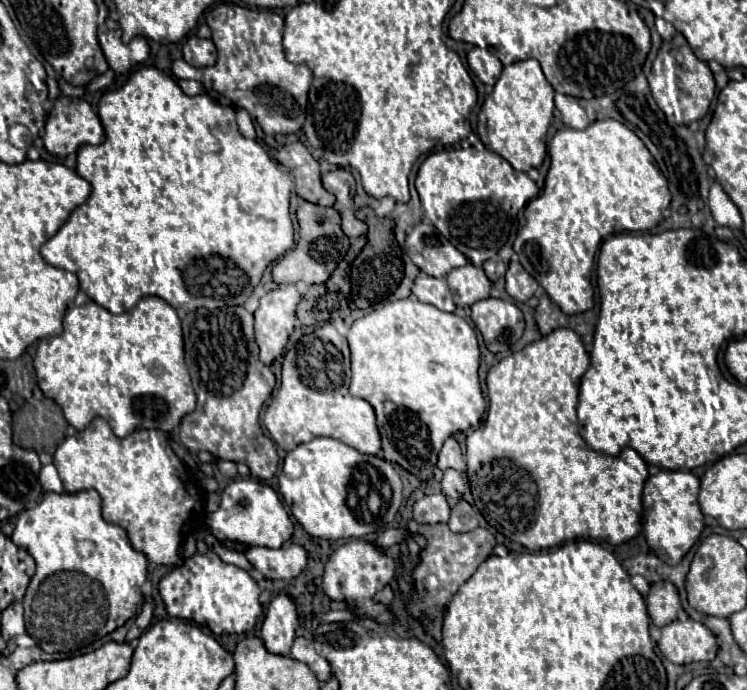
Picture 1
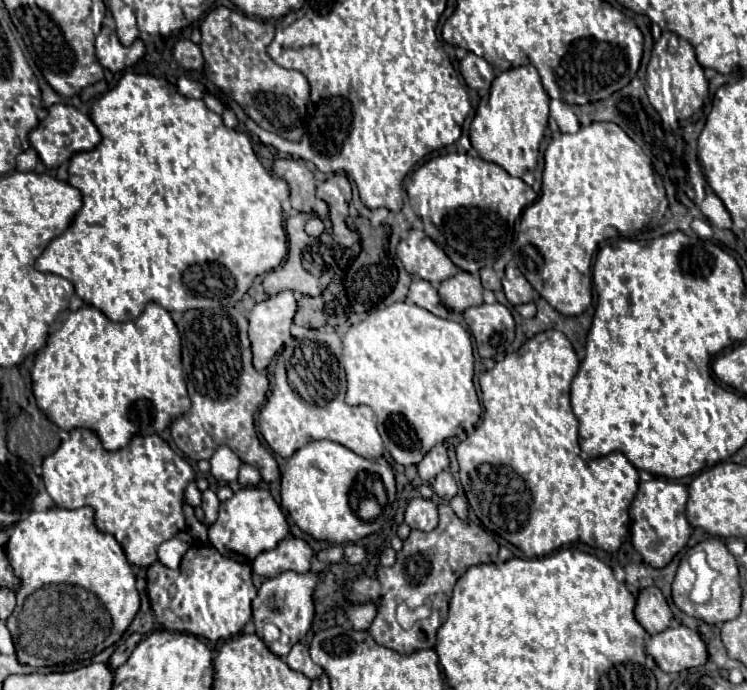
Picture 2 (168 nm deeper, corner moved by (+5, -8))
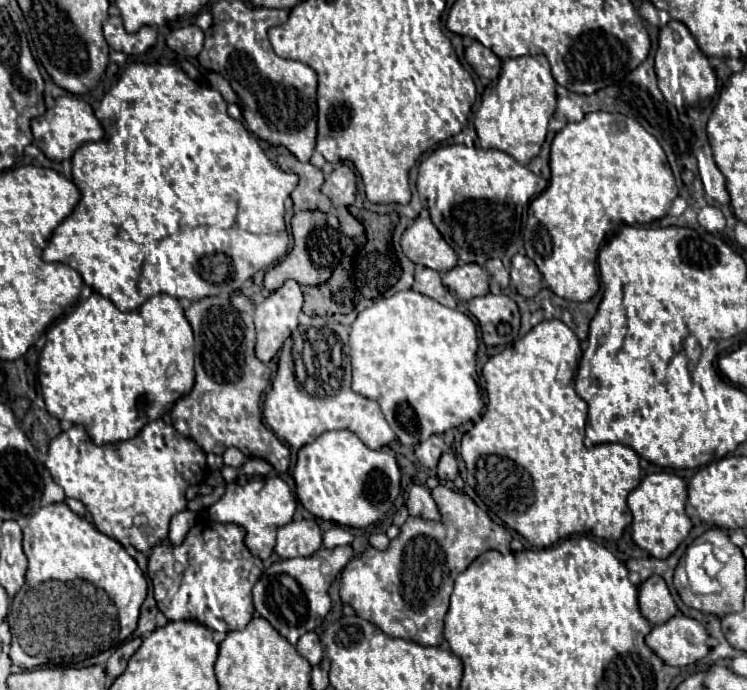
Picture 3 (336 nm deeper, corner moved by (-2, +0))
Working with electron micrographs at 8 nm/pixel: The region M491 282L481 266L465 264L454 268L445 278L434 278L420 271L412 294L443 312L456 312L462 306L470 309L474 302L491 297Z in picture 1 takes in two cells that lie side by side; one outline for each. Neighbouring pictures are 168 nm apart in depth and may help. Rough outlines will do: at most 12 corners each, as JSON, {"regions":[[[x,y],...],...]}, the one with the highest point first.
{"regions":[[[481,266],[451,270],[445,279],[458,309],[491,297]],[[420,271],[412,294],[443,312],[458,310],[445,278]]]}

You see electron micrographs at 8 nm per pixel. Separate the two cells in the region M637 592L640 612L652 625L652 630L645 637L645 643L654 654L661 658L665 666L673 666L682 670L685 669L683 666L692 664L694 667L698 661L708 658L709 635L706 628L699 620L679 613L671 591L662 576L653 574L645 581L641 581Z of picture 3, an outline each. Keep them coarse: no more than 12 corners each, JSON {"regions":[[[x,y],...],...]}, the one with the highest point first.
{"regions":[[[662,576],[638,585],[638,604],[650,625],[680,614]],[[677,614],[652,626],[645,643],[665,666],[708,658],[699,620]]]}

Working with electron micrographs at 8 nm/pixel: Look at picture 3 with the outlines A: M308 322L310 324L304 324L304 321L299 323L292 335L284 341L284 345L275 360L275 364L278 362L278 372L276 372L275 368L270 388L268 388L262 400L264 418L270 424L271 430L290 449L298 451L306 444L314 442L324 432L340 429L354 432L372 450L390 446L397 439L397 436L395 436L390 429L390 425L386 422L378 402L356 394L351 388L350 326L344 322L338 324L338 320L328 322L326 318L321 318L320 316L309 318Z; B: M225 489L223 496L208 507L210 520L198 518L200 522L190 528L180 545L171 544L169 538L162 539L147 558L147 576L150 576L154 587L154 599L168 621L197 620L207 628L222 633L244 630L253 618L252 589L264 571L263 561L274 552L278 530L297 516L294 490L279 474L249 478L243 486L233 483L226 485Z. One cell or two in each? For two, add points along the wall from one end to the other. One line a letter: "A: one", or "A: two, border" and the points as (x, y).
A: one
B: two, border (210, 519), (222, 523), (238, 523), (245, 530), (244, 543), (246, 547), (263, 560)

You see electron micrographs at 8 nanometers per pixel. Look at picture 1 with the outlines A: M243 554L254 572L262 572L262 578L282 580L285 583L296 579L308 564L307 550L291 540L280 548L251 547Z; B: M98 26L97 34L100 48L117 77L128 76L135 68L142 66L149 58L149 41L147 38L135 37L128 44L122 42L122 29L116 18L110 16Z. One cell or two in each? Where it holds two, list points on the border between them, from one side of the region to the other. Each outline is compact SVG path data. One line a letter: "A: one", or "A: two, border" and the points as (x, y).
A: one
B: one

